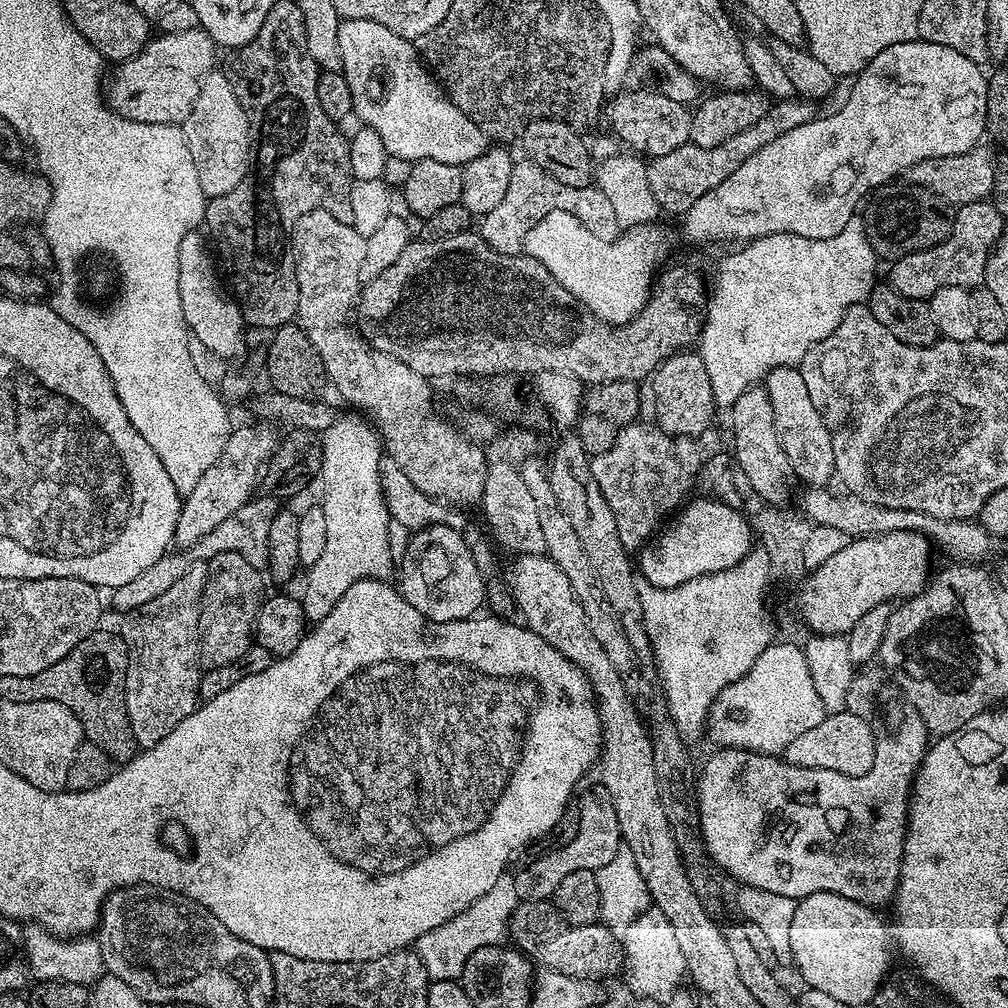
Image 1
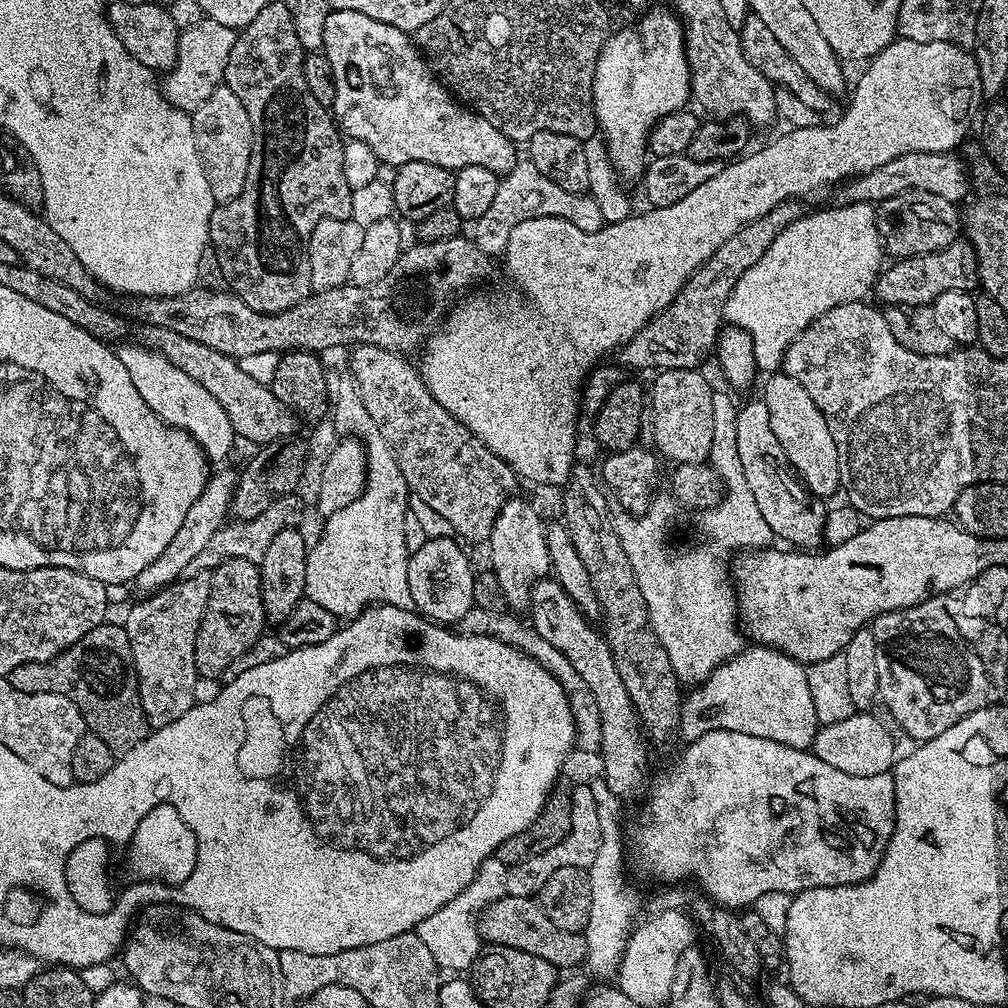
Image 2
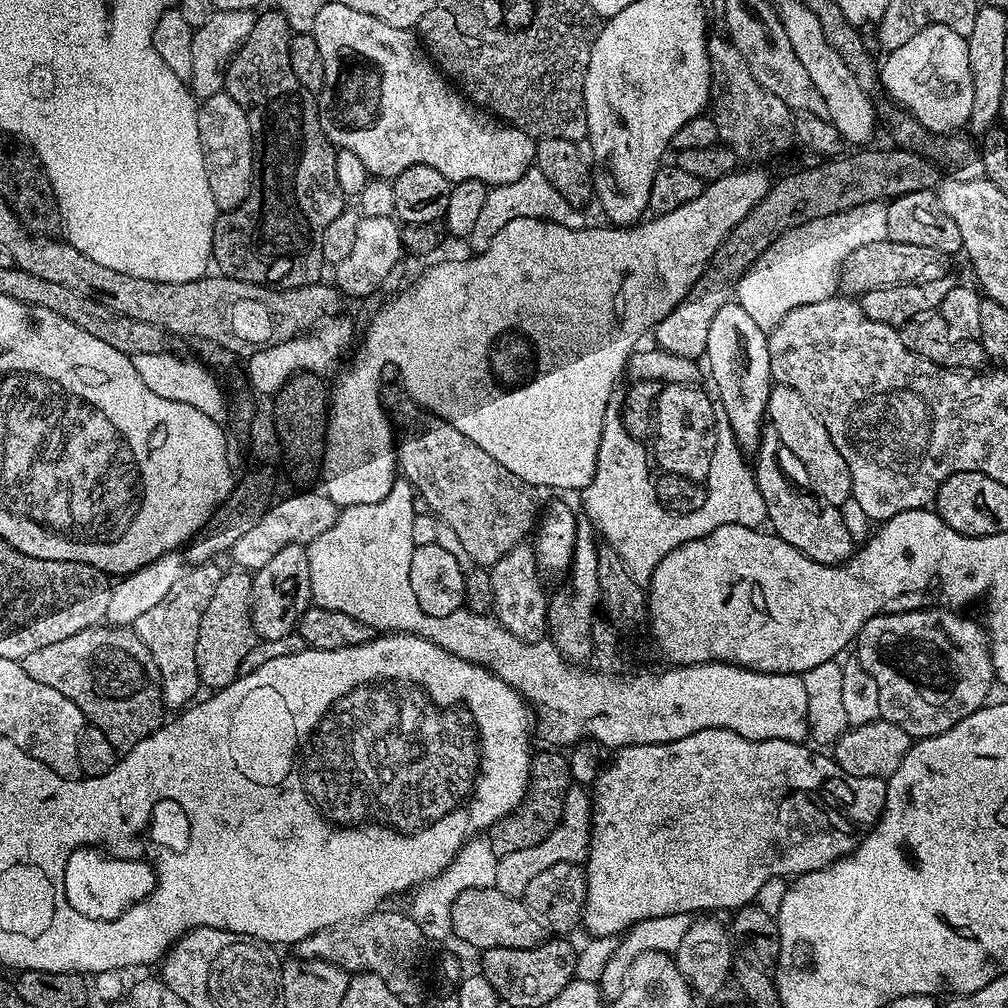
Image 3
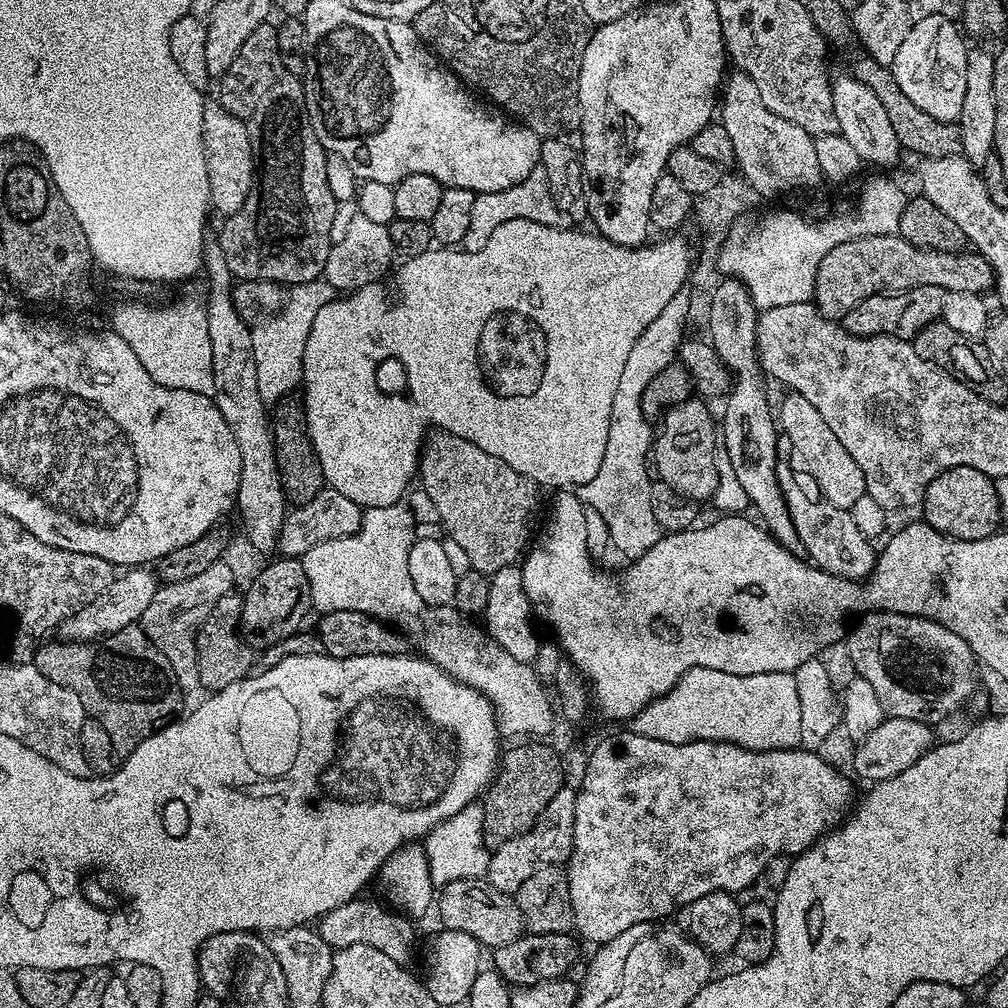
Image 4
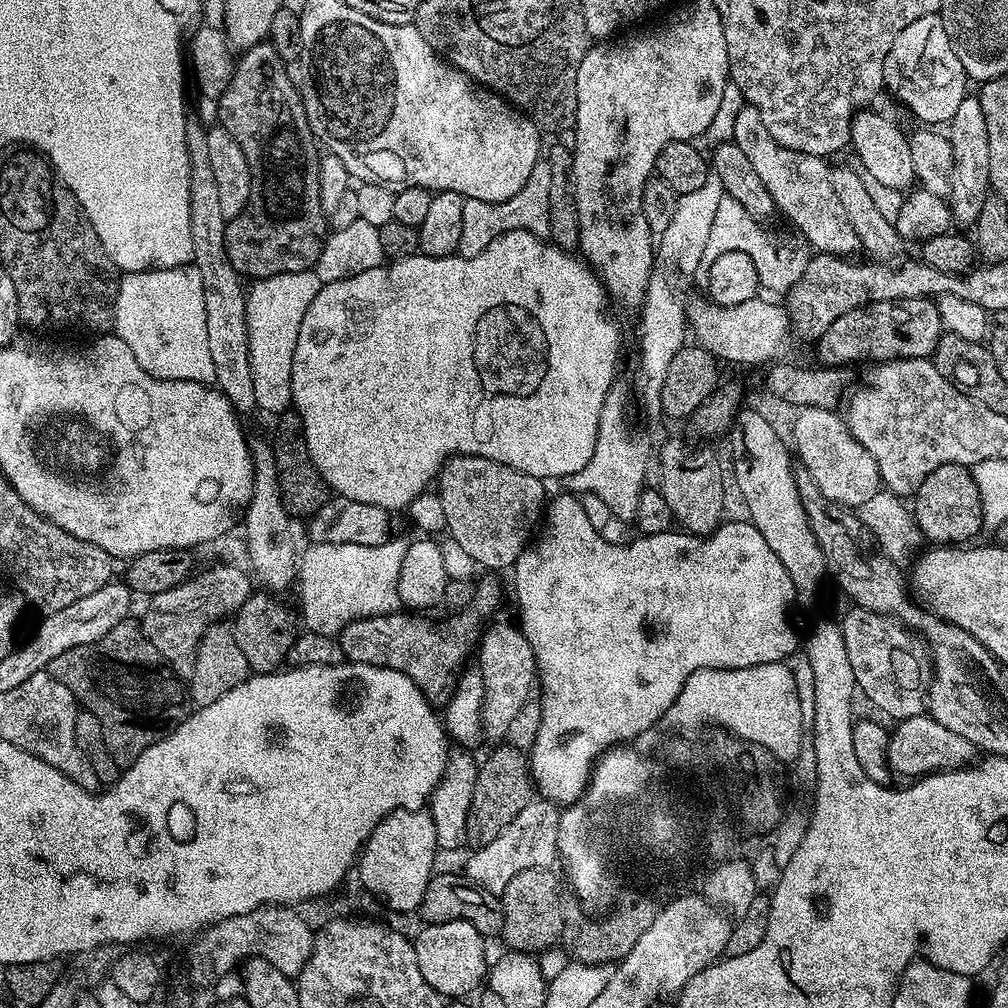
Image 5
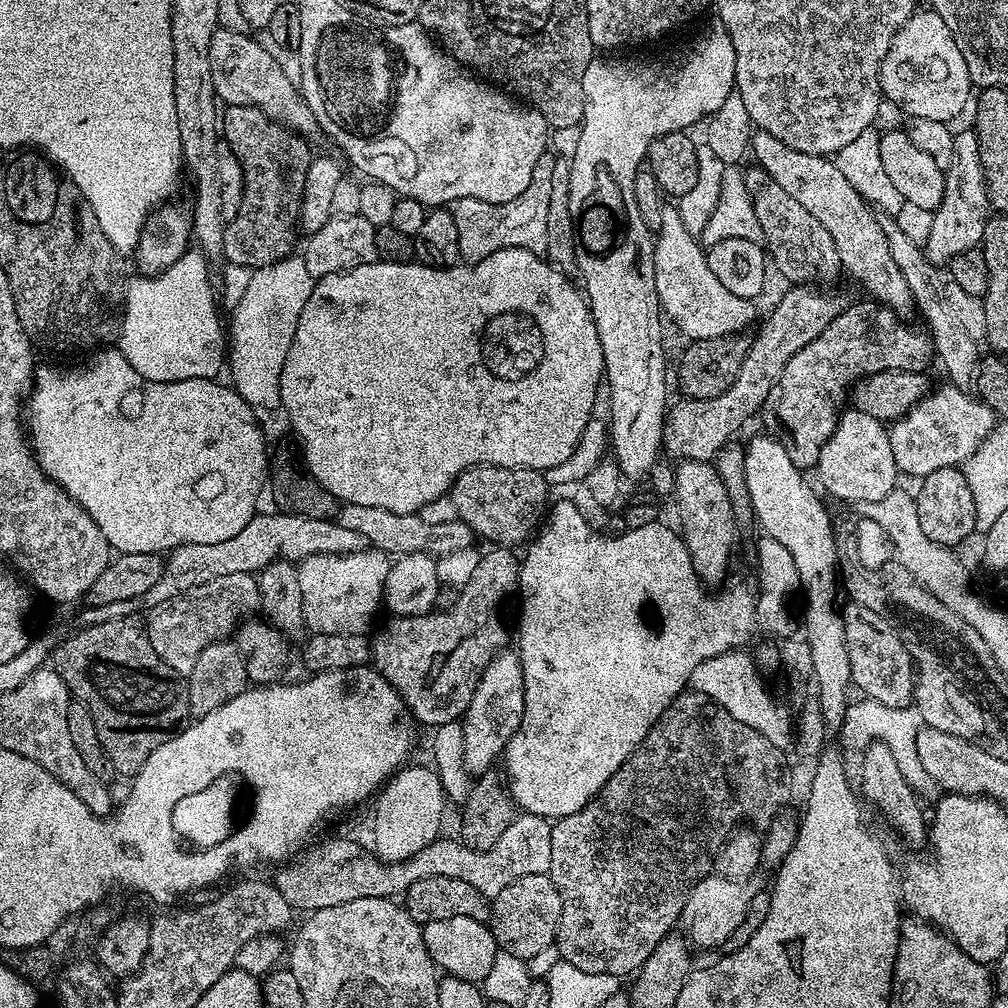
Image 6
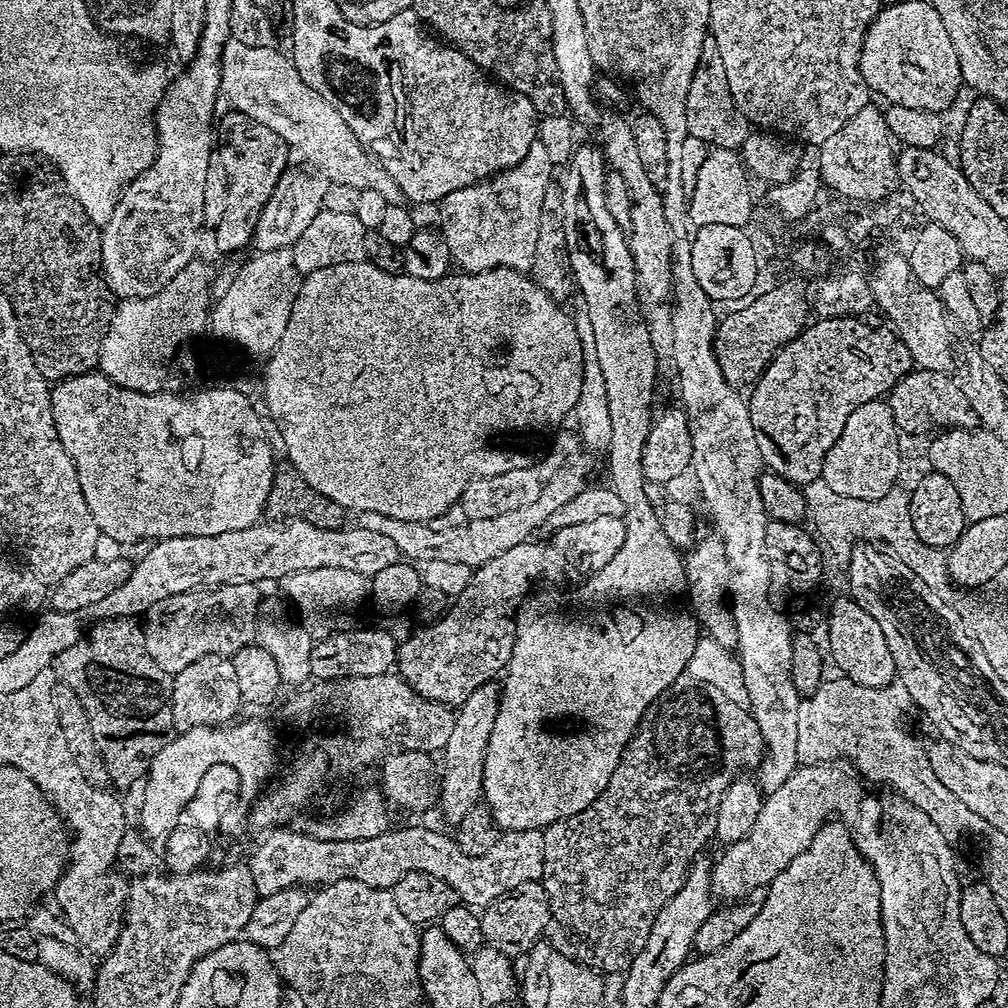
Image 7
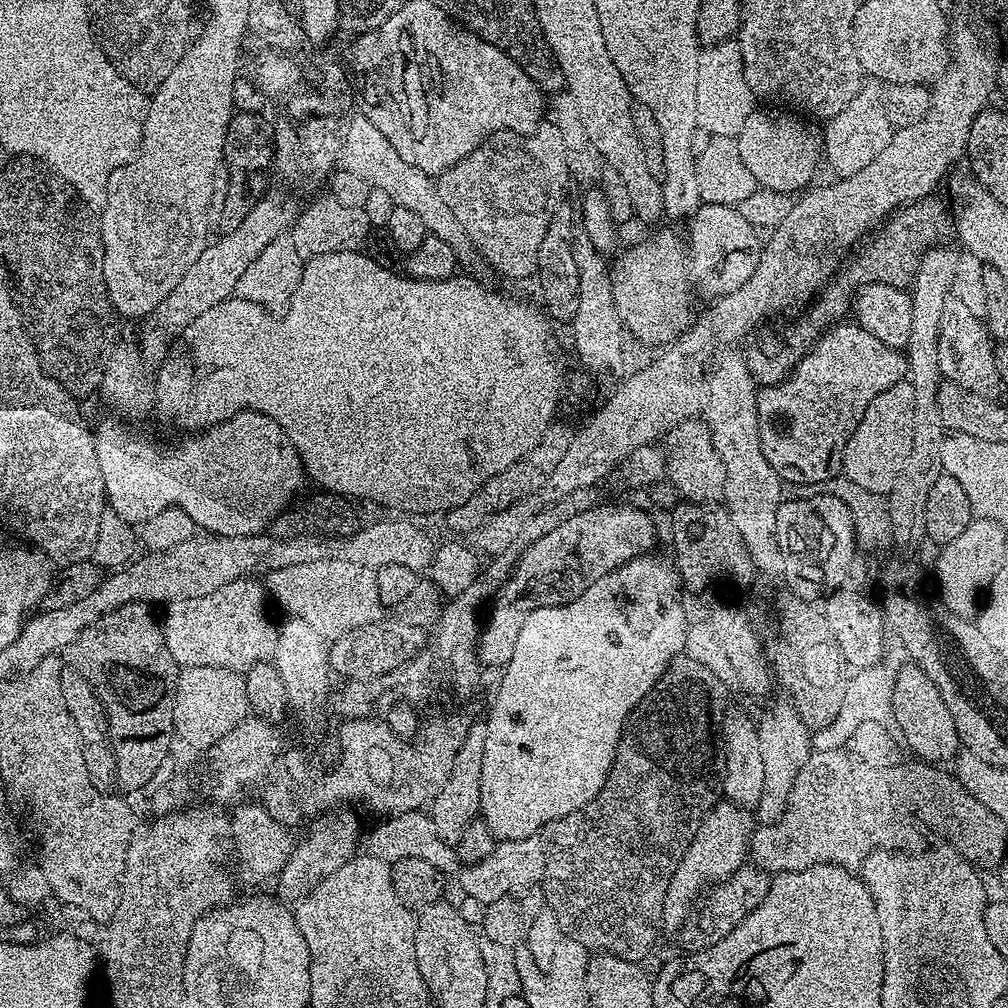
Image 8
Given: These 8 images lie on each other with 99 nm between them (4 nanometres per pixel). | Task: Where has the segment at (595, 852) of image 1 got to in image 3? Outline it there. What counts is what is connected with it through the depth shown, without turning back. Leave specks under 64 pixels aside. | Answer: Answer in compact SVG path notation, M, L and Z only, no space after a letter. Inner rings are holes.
M573 786L566 794L566 802L562 806L560 824L550 834L550 838L542 838L538 846L530 846L526 850L514 850L514 854L500 857L498 874L494 887L502 890L507 896L523 897L526 886L542 870L554 866L558 862L570 862L583 865L588 858L588 847L592 841L592 797L584 786Z

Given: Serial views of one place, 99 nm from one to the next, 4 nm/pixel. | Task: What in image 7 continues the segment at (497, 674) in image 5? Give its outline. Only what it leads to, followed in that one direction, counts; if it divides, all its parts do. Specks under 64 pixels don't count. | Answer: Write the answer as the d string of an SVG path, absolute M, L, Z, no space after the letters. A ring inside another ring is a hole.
M493 682L478 686L466 702L455 709L456 721L450 740L443 748L444 778L438 784L438 805L444 811L444 816L451 822L466 818L466 814L475 804L481 803L484 795L484 767L487 764L487 750L490 746L490 736L494 734L494 721L498 719L502 688Z

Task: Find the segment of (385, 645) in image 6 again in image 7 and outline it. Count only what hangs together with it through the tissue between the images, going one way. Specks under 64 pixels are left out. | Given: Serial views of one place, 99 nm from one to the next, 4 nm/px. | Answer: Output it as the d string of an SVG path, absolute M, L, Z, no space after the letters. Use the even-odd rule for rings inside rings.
M625 517L591 519L590 522L557 528L551 533L553 536L549 540L536 538L529 543L505 550L503 554L498 554L498 558L490 558L490 562L473 571L466 590L462 590L462 594L455 597L454 603L441 620L435 621L431 626L420 626L424 628L418 629L413 636L399 641L399 675L428 701L451 706L459 706L462 702L466 702L466 698L470 698L470 694L474 694L478 686L493 683L507 669L512 657L512 647L516 641L514 621L533 591L532 584L545 580L548 583L545 585L548 586L564 586L560 584L566 583L567 580L576 580L575 582L587 580L598 570L602 570L606 562L610 562L610 558L618 554L618 550L622 550L625 527Z

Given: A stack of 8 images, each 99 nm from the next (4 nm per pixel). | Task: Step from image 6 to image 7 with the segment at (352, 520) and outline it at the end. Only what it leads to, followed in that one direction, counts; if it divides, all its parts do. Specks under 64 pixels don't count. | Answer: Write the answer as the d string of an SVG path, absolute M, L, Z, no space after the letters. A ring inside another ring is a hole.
M573 462L568 464L558 474L547 477L544 482L542 494L538 494L535 502L530 506L522 506L519 510L509 510L507 514L498 514L498 518L474 518L473 520L461 519L461 524L444 524L429 522L406 522L402 518L390 518L386 514L377 512L361 512L358 516L359 527L366 530L375 530L386 534L393 539L403 557L409 556L415 562L466 562L466 566L478 569L490 558L498 558L505 550L510 550L519 544L529 543L540 527L544 528L552 514L565 505L566 502L576 498L586 486L584 468ZM444 524L444 525L443 525ZM441 526L441 528L439 528Z

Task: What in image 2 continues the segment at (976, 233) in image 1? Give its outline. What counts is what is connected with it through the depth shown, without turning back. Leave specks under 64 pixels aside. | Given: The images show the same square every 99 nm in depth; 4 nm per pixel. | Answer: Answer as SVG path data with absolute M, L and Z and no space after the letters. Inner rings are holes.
M961 238L937 252L927 252L924 256L905 256L892 262L889 268L887 265L876 280L874 296L884 306L893 304L903 308L923 308L933 304L938 294L946 294L946 290L967 292L975 289L977 284L976 252L967 239Z

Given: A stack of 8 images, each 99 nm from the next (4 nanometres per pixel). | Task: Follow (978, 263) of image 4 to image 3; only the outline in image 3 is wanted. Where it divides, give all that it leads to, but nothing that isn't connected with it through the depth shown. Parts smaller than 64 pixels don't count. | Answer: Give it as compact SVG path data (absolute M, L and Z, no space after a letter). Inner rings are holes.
M879 240L858 250L848 256L840 270L841 293L852 298L859 298L870 290L889 288L895 284L919 284L925 280L937 280L949 275L949 253L930 250L930 246L914 246L906 242L894 242L893 240Z

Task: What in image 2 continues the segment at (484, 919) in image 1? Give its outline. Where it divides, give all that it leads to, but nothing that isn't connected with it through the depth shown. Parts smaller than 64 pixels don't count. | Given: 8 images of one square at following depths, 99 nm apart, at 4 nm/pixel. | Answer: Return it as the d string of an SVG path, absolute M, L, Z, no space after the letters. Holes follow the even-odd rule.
M494 854L489 856L486 862L482 862L478 874L474 874L470 886L466 886L466 890L462 890L462 894L450 898L450 902L446 902L446 906L434 910L434 914L430 914L422 923L416 925L414 931L418 934L418 938L422 938L422 942L430 950L430 954L434 954L434 962L442 970L448 971L449 968L452 971L449 973L464 974L475 964L482 948L476 921L486 906L490 906L498 898L505 896L508 870L509 865L503 864Z

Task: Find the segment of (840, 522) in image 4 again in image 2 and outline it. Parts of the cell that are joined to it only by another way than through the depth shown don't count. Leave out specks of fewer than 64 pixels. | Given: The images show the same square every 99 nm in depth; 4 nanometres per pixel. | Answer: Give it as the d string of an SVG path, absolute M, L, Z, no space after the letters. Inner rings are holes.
M756 398L749 404L740 404L736 410L738 418L738 459L742 462L742 475L754 493L758 510L770 526L773 537L796 550L816 550L825 543L824 519L826 508L814 502L807 488L779 459L784 451L770 430L770 413L763 398Z

